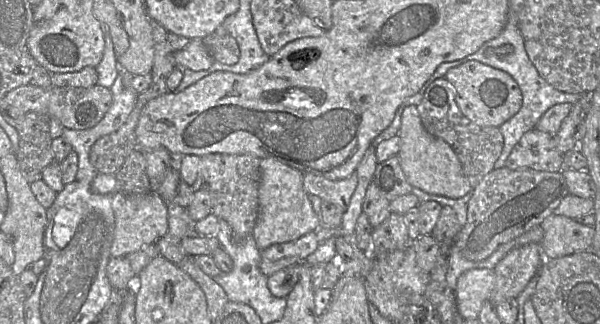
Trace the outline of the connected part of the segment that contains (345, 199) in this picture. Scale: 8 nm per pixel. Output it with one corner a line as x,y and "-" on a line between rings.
355,172
341,180
330,180
313,173
303,175
303,187
309,195
318,196
343,209
349,205
357,183
358,178

